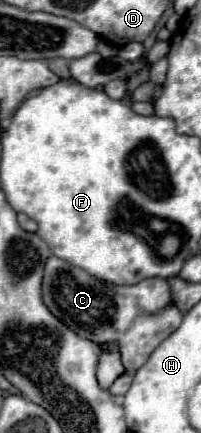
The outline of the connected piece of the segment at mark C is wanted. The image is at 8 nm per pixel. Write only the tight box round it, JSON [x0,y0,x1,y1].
[42,257,182,373]

